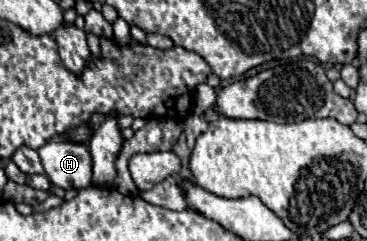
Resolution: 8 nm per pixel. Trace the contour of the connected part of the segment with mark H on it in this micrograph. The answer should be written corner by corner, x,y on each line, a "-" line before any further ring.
52,139
38,149
48,179
62,189
84,189
90,185
92,159
82,143

